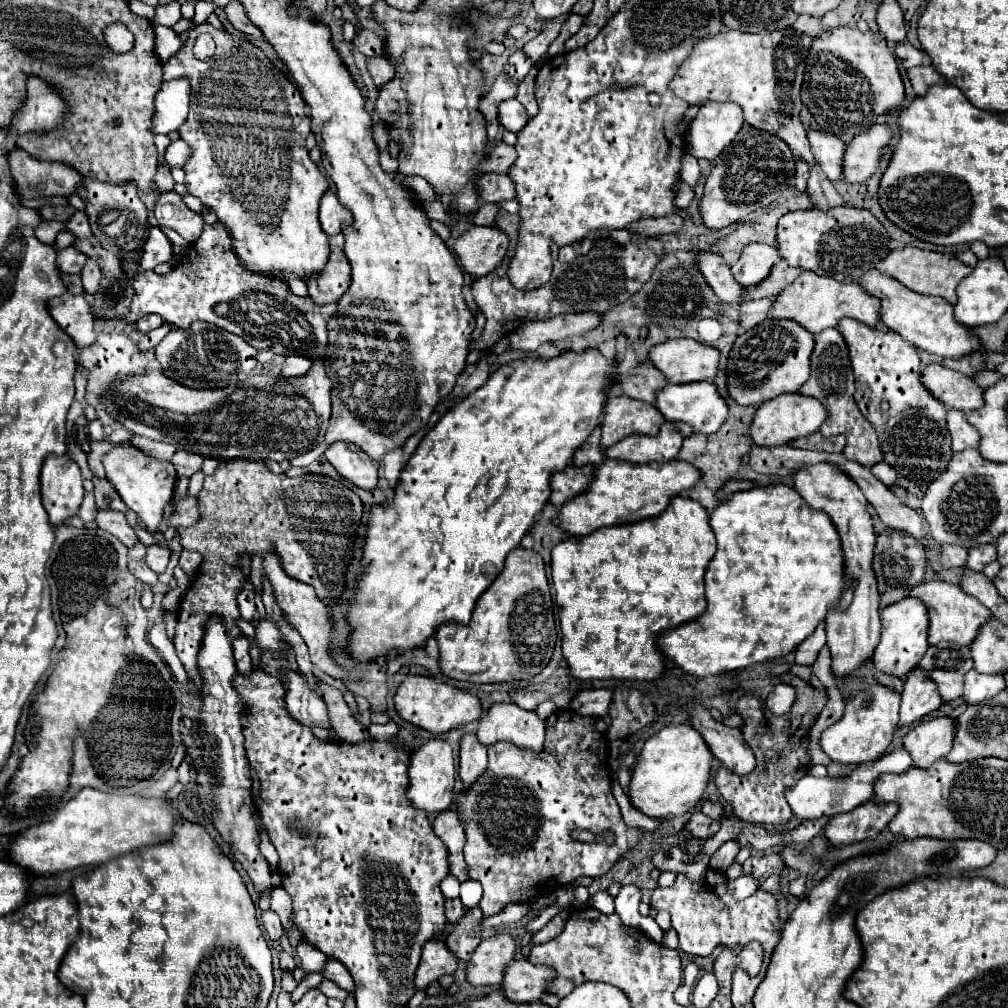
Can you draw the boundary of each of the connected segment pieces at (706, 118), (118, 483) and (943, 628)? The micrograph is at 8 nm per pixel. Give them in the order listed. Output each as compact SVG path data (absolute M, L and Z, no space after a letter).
M707 101L699 107L697 117L687 129L687 151L697 159L715 159L727 149L739 129L743 127L743 113L735 103Z
M123 443L123 445L115 445L113 451L103 455L103 465L107 471L107 481L115 487L115 491L119 491L123 503L137 513L137 517L145 523L149 531L155 531L163 519L163 507L173 497L173 489L177 481L173 463L159 461L151 455L145 455L131 443Z
M927 581L919 583L917 587L907 591L909 595L917 595L929 613L929 645L935 645L939 641L951 641L959 645L971 645L971 639L975 639L975 631L979 631L979 623L983 619L991 619L991 611L987 611L985 605L981 605L977 599L967 595L959 585L945 583L945 581Z

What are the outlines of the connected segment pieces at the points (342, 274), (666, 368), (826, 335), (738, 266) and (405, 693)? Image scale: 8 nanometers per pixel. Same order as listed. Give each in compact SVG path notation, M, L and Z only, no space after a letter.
M339 233L329 237L329 247L331 253L325 269L305 279L307 293L317 305L337 303L337 299L343 295L343 291L347 291L351 283L351 265L343 255L343 235Z
M669 339L651 347L649 361L669 383L693 383L717 375L719 351L695 339Z
M825 329L815 335L815 347L811 353L811 375L803 383L799 393L815 397L823 403L823 407L827 409L827 419L823 427L819 427L819 431L825 437L843 433L847 437L847 445L845 445L847 459L855 459L865 467L873 467L875 463L883 461L883 451L879 447L877 433L873 425L863 417L857 403L853 401L855 385L853 385L853 371L849 363L849 351L847 345L843 343L843 337L839 337L837 329Z
M749 243L747 247L743 247L739 261L731 265L731 271L735 281L747 287L763 281L769 275L773 263L777 261L779 261L779 255L775 247L765 243Z
M409 675L397 689L395 693L395 709L399 713L401 719L429 731L435 735L447 733L459 725L465 723L473 723L475 719L481 717L481 703L475 695L451 687L447 683L439 683L431 677L423 677L423 675Z

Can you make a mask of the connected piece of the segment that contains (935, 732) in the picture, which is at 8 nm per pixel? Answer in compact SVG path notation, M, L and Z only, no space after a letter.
M935 717L931 721L915 725L905 737L903 747L913 757L913 765L919 769L929 769L937 759L951 751L951 739L955 733L953 719Z

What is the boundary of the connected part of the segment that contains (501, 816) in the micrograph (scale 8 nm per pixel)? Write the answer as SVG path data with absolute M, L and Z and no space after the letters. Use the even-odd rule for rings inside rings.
M557 709L545 719L545 727L545 751L541 753L519 749L507 741L487 747L489 765L485 773L469 789L463 789L455 801L459 821L467 837L467 875L483 885L483 899L479 905L487 917L499 913L509 903L527 903L529 899L541 897L543 889L553 891L555 887L571 883L583 875L605 875L625 851L643 839L643 831L629 829L621 819L619 805L611 793L609 767L603 761L607 759L607 739L595 729L595 719L575 715L569 709ZM573 829L591 831L595 841L575 841L571 837ZM605 831L615 835L613 843L603 841Z

